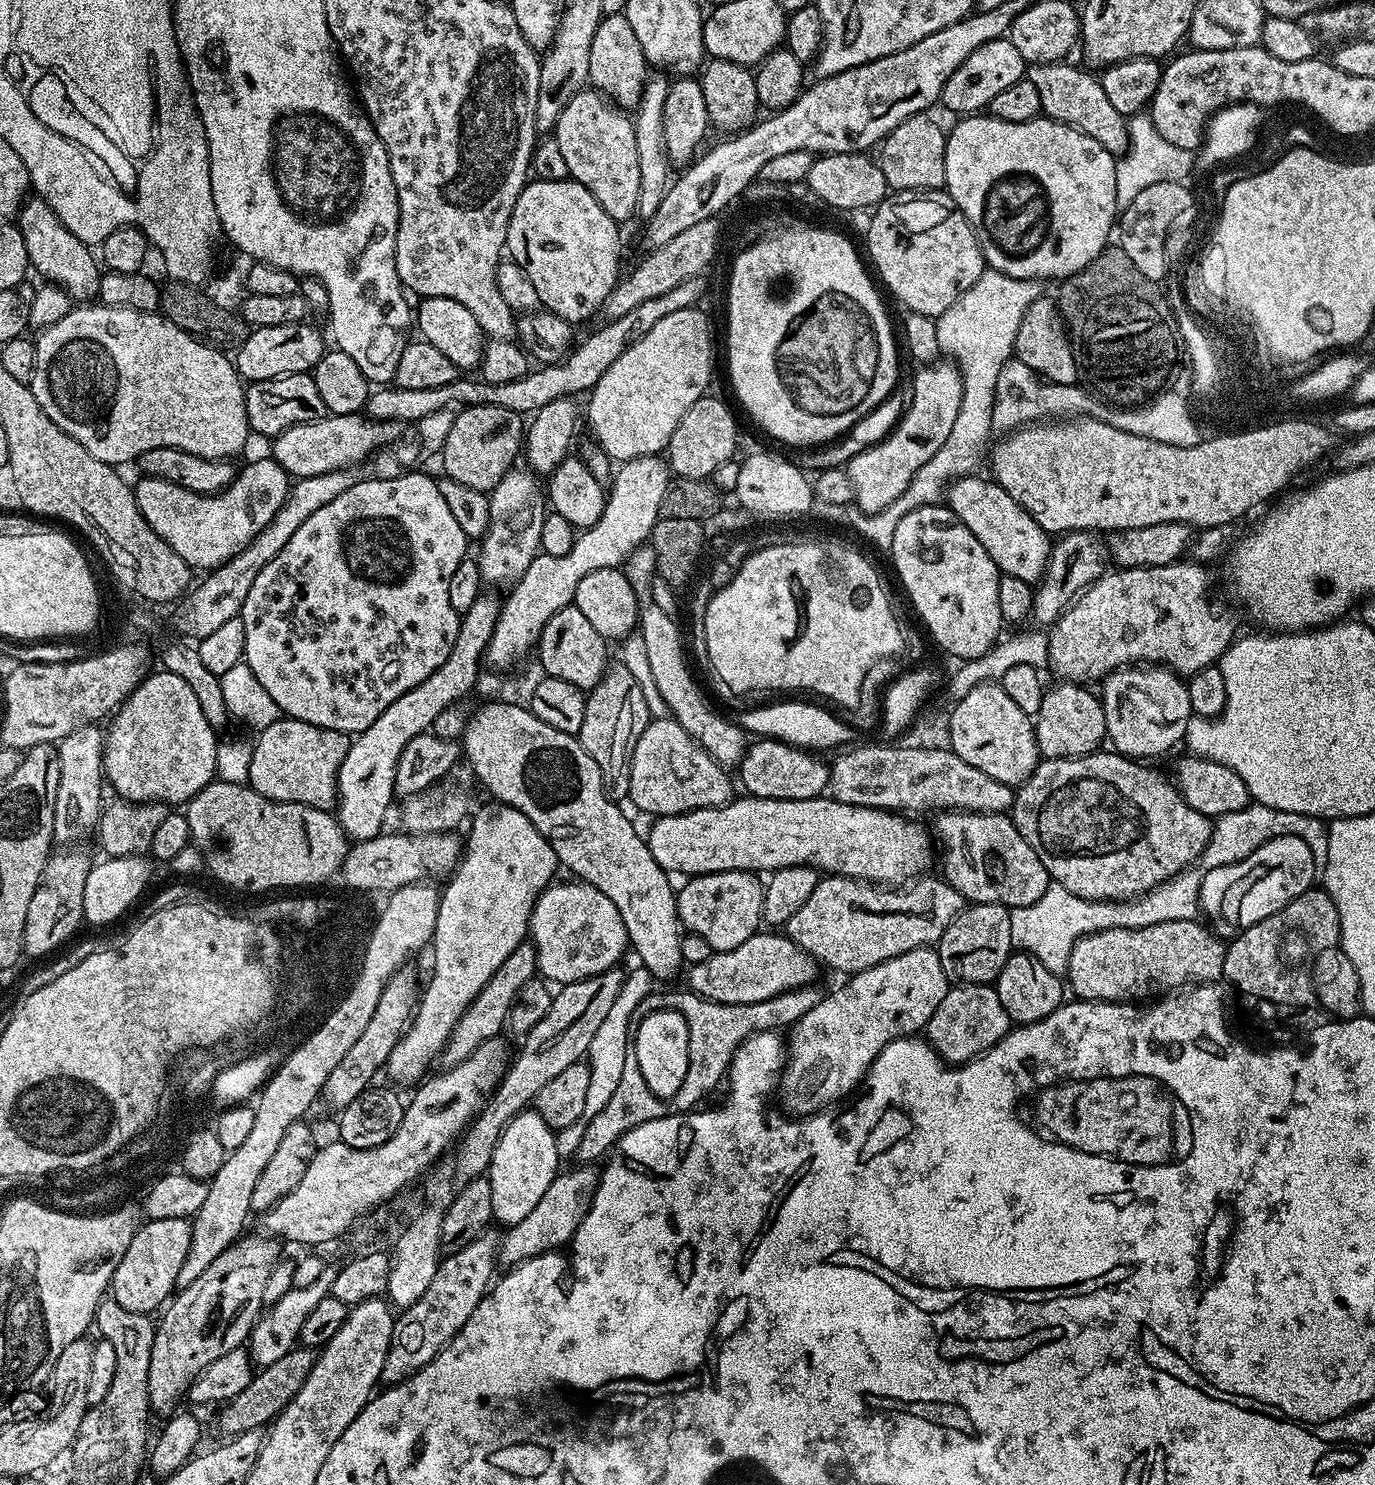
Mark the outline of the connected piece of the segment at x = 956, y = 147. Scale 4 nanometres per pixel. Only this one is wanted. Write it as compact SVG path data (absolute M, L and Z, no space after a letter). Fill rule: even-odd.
M968 114L953 126L952 132L946 136L946 178L944 188L952 201L962 210L962 214L970 222L974 234L980 243L980 249L984 255L987 267L998 270L1002 274L1010 274L1010 278L1022 278L1023 280L1038 280L1047 282L1055 276L1067 278L1090 263L1098 254L1109 247L1108 235L1113 235L1114 225L1118 220L1116 206L1116 161L1117 157L1111 156L1094 138L1082 134L1076 128L1070 127L1057 120L1037 118L1026 122L1002 122L997 116L991 114Z

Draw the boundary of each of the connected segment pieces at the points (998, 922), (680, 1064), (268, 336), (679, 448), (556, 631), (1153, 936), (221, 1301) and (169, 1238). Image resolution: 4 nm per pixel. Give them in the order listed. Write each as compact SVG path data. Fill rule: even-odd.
M972 904L961 909L936 945L949 983L993 983L1014 950L1010 933L1010 910L1002 905Z
M651 1009L644 1014L644 1018L637 1021L632 1038L632 1056L635 1067L642 1071L643 1080L647 1088L657 1099L670 1100L678 1092L678 1087L686 1076L686 1069L689 1066L689 1030L686 1025L686 1018L678 1011L662 1009Z
M311 322L290 326L262 326L252 328L248 337L235 349L236 371L245 381L277 380L279 376L289 376L299 372L311 373L326 351L324 336Z
M706 394L682 414L682 422L678 422L674 434L670 434L670 442L666 449L666 463L673 473L682 480L708 480L722 462L733 459L736 453L736 416L728 409L724 400L719 400L713 394Z
M575 606L558 610L558 614L554 614L554 618L550 618L550 622L546 622L543 630L540 631L538 651L540 650L540 664L544 667L544 670L542 670L543 675L562 678L562 682L570 682L570 686L590 690L594 686L598 686L598 682L603 678L605 670L608 669L610 663L608 648L610 648L609 641L605 640L602 634L598 634L598 630L594 630L593 624L585 618L582 610L578 610Z
M1199 919L1171 920L1170 922L1158 922L1154 926L1145 928L1111 928L1094 934L1086 934L1082 939L1076 941L1076 945L1070 950L1070 962L1066 973L1066 984L1069 989L1076 991L1075 995L1082 1000L1105 1000L1107 1004L1118 1004L1121 1002L1148 1002L1153 998L1163 998L1177 990L1183 990L1197 984L1211 984L1219 981L1224 974L1224 949L1225 941L1220 941L1210 929L1204 924L1199 924Z
M267 1234L259 1235L240 1236L194 1282L179 1289L163 1309L164 1317L156 1324L154 1350L150 1350L148 1379L148 1402L151 1411L160 1418L173 1415L181 1407L180 1399L187 1397L194 1378L214 1358L222 1358L222 1354L241 1347L260 1319L265 1307L262 1290L270 1279L270 1270L282 1258L282 1244Z
M182 1218L145 1219L137 1227L134 1238L130 1238L118 1270L114 1270L111 1299L116 1300L118 1306L126 1306L126 1310L155 1313L155 1308L159 1309L177 1291L178 1272L190 1252L191 1228L191 1223Z

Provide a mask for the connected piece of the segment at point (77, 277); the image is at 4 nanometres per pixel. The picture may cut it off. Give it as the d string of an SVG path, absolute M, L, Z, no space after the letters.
M33 195L25 199L18 213L18 227L22 234L22 242L26 242L26 254L33 273L45 276L43 279L49 285L57 285L63 289L72 302L92 302L97 299L102 268L93 249L74 238L70 230L66 230L58 214L54 214L54 210L46 206L43 198Z

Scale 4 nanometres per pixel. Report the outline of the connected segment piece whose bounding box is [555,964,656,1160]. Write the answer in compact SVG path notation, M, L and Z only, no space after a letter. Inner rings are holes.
M637 965L627 971L624 977L622 989L618 992L618 999L613 1003L613 1008L606 1014L601 1028L594 1034L594 1039L588 1047L586 1062L590 1068L589 1092L586 1093L585 1109L581 1120L576 1122L576 1132L572 1132L571 1126L561 1128L557 1131L555 1145L561 1159L568 1160L575 1157L578 1145L586 1132L586 1126L599 1110L610 1102L610 1097L618 1088L622 1080L622 1074L627 1072L630 1062L630 1029L634 1020L632 1016L641 1009L642 999L652 995L656 988L656 979L643 965Z

